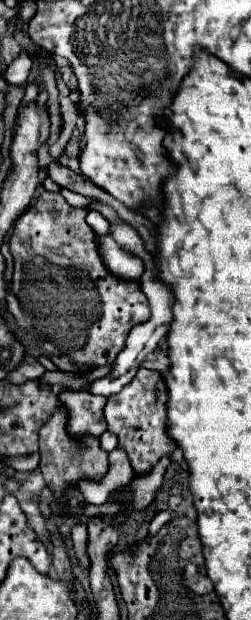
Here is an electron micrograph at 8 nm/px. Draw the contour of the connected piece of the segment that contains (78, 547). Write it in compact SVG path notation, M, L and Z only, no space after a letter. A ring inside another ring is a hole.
M76 524L72 530L72 548L76 552L76 558L80 560L80 564L84 568L90 566L88 554L86 554L86 526L84 524Z

